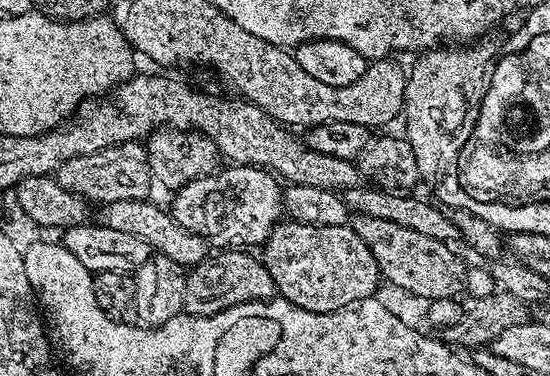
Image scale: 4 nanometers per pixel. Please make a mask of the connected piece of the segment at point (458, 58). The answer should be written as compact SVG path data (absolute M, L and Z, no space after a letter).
M481 41L476 45L461 45L456 49L449 49L453 51L441 51L445 49L431 49L425 54L420 56L421 59L417 64L414 65L413 71L408 72L407 82L405 85L405 106L403 111L403 120L405 119L405 131L403 131L404 138L408 139L411 149L415 149L415 161L419 161L419 173L421 174L422 180L428 181L428 179L435 179L434 181L441 181L446 178L449 166L456 164L461 159L463 152L466 150L467 144L470 142L473 134L473 127L475 122L475 116L481 110L481 105L484 101L485 90L489 87L489 77L493 73L495 66L495 54L493 55L493 47L489 41Z

